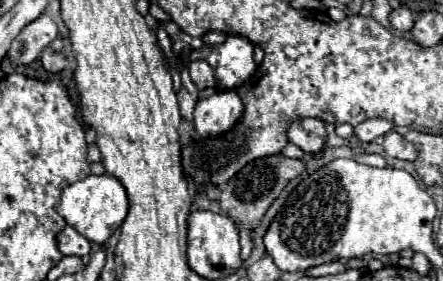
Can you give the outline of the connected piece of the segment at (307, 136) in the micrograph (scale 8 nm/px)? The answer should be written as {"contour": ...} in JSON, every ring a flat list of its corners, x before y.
{"contour":[[300,118,288,126,288,142,296,144,306,154,316,154,324,148,326,128,318,118]]}

